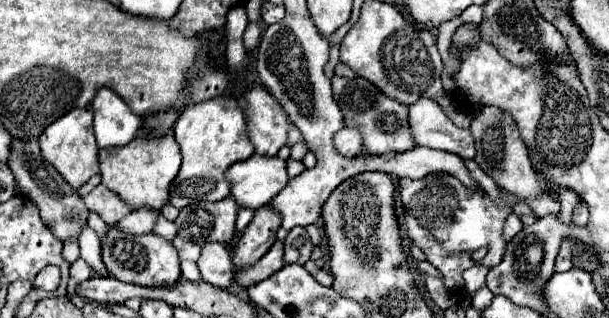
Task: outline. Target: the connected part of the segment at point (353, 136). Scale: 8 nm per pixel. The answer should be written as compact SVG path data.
M343 128L333 136L333 146L341 156L353 158L357 154L361 154L363 150L363 142L361 142L361 134L353 128Z

